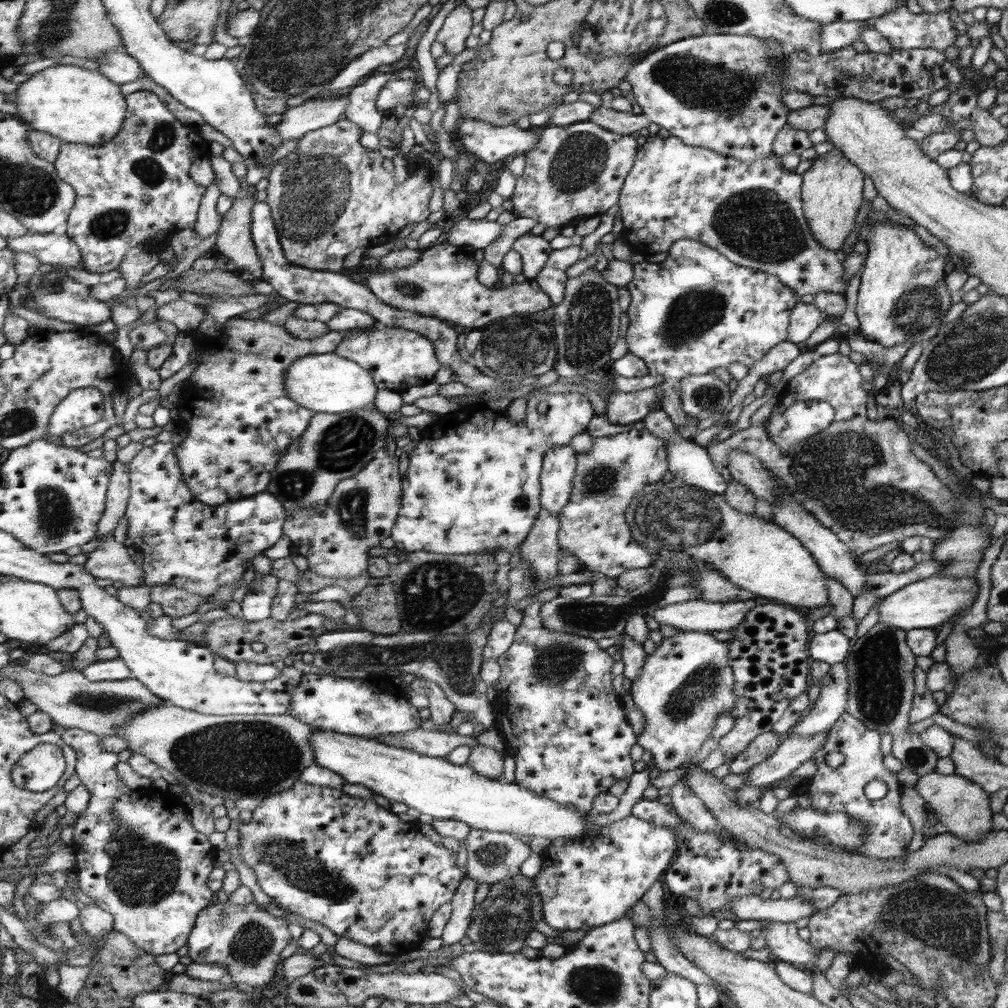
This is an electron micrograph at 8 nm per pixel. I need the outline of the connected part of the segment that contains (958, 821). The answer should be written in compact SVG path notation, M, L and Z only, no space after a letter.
M934 770L919 776L915 787L918 794L927 802L926 808L937 814L937 819L947 832L959 836L964 842L981 840L985 834L995 830L992 825L994 814L989 805L990 793L965 776L957 773L945 775Z

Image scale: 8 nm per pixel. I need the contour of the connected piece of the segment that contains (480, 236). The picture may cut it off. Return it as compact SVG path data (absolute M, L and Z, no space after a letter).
M468 220L460 222L445 221L444 241L448 241L454 246L470 245L475 249L483 249L490 246L492 242L498 240L502 234L503 224L498 221Z

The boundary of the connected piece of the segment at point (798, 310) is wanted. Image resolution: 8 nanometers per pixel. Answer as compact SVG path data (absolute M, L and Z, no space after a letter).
M800 300L792 312L789 341L803 344L825 318L827 318L826 313L818 310L813 304L806 304Z

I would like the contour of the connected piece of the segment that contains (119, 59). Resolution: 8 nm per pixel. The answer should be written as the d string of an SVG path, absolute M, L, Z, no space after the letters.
M124 50L110 51L102 55L97 62L98 70L118 84L134 82L134 80L144 76L138 61L133 56L126 54Z

